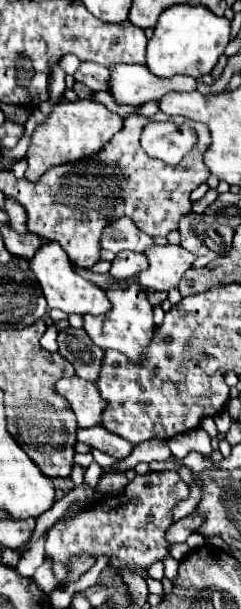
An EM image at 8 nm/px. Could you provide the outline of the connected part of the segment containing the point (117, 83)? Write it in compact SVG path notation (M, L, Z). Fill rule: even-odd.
M112 66L112 96L118 104L140 106L146 102L158 102L168 92L192 92L196 90L196 80L190 76L176 78L156 78L146 66Z

